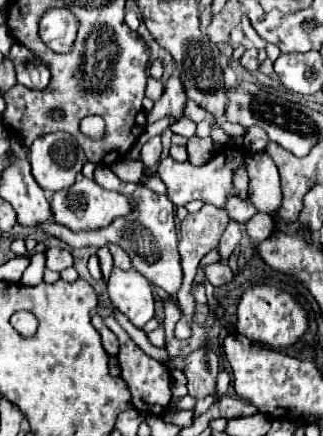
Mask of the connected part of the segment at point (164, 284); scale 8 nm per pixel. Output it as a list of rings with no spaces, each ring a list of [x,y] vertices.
[[[136,189],[128,201],[132,203],[132,213],[126,219],[114,219],[108,227],[100,227],[100,231],[68,231],[68,227],[54,223],[54,221],[46,221],[46,223],[38,223],[36,227],[40,231],[44,231],[50,237],[56,237],[60,241],[64,241],[66,245],[74,247],[74,249],[82,249],[82,247],[108,247],[112,243],[116,243],[118,247],[122,247],[134,269],[140,271],[152,285],[164,289],[166,293],[170,293],[172,297],[178,293],[180,285],[182,285],[182,267],[180,267],[180,255],[178,255],[178,237],[176,237],[176,225],[174,225],[174,205],[168,201],[166,195],[158,195],[150,189]]]

